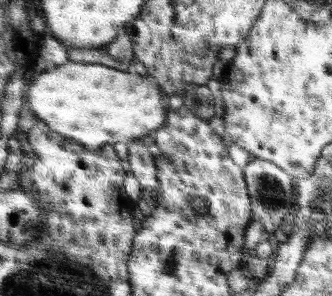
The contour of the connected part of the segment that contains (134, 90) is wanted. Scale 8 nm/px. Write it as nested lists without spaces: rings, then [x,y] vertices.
[[[68,61],[44,72],[36,73],[33,77],[34,80],[29,80],[28,86],[23,90],[22,98],[34,111],[34,115],[51,130],[84,145],[86,149],[100,149],[106,144],[114,146],[118,142],[128,144],[166,125],[167,97],[162,94],[156,80],[150,79],[149,76],[142,77],[136,72],[122,72],[98,63]]]

